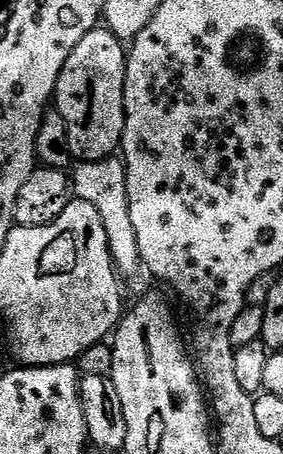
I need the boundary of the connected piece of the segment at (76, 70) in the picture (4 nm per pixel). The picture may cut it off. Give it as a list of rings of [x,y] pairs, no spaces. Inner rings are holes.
[[[99,26],[93,28],[68,54],[68,62],[64,62],[64,70],[60,70],[60,78],[56,82],[53,103],[64,118],[64,126],[68,126],[68,146],[70,155],[75,161],[106,160],[119,151],[126,125],[126,57],[127,49],[123,41],[111,34],[109,28]]]

